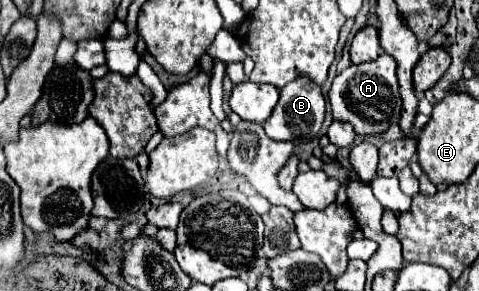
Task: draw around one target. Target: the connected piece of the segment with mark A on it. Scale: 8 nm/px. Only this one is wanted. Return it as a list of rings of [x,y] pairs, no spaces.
[[[381,53],[375,61],[363,65],[351,65],[333,79],[329,101],[333,117],[353,125],[357,135],[379,135],[385,133],[393,123],[399,123],[401,95],[397,85],[397,63],[391,55]]]

